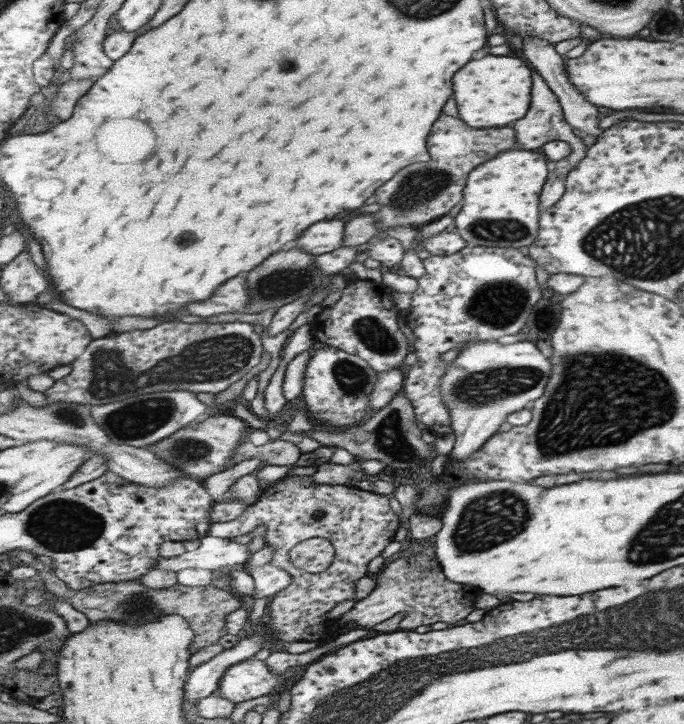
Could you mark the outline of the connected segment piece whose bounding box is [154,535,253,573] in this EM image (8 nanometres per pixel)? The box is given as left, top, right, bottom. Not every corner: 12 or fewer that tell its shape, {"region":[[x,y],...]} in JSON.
{"region":[[209,535],[194,551],[157,558],[154,568],[213,572],[246,567],[249,543]]}

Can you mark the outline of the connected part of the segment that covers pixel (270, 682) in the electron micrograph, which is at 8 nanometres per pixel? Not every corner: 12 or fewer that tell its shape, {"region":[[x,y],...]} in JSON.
{"region":[[265,659],[225,672],[219,691],[239,704],[291,688]]}

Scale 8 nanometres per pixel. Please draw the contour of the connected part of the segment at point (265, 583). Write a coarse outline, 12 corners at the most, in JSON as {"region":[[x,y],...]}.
{"region":[[273,564],[253,568],[255,594],[263,598],[291,586],[293,576]]}

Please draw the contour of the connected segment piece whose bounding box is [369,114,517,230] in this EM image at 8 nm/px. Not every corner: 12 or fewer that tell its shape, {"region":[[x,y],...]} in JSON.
{"region":[[441,116],[431,160],[375,192],[378,228],[420,228],[462,204],[471,170],[515,132]]}

